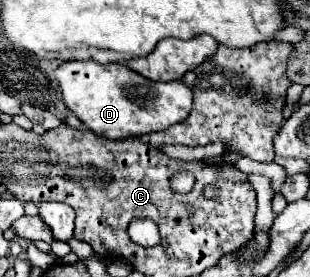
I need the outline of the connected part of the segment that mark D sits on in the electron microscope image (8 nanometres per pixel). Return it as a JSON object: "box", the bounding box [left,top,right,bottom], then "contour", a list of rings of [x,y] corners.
{"box":[55,60,193,140],"contour":[[[93,60],[65,62],[55,70],[65,106],[95,134],[123,140],[143,136],[183,122],[191,112],[193,92],[183,82],[151,82],[123,64],[97,64]]]}

